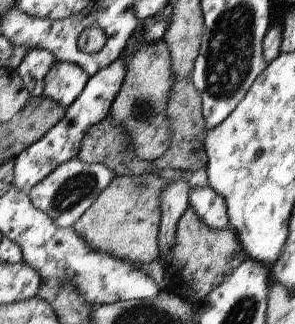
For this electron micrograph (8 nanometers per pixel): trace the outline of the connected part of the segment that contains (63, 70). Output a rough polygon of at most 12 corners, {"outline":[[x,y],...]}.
{"outline":[[56,62],[44,77],[43,95],[70,107],[89,74]]}

